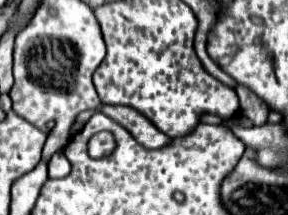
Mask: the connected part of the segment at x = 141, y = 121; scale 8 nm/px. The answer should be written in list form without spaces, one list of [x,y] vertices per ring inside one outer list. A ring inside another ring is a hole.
[[[103,106],[103,114],[107,114],[111,120],[121,124],[127,132],[133,134],[133,138],[145,146],[145,148],[163,148],[171,142],[169,136],[159,132],[141,112],[129,106]]]

